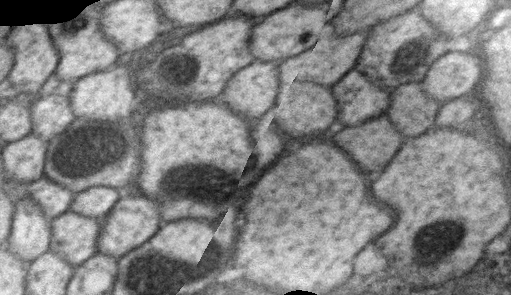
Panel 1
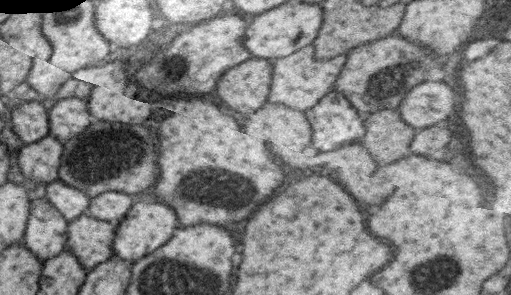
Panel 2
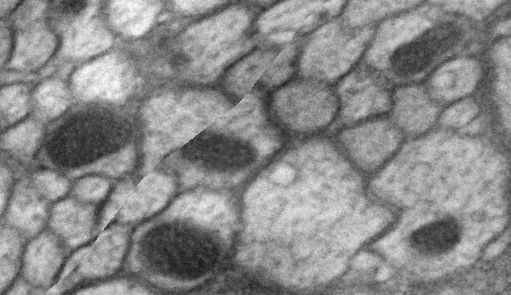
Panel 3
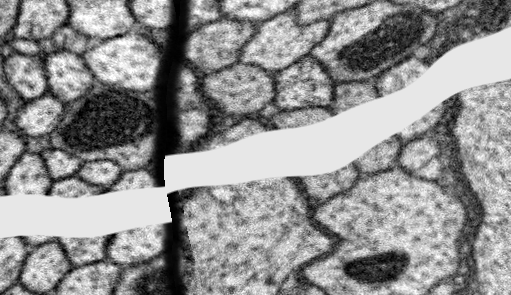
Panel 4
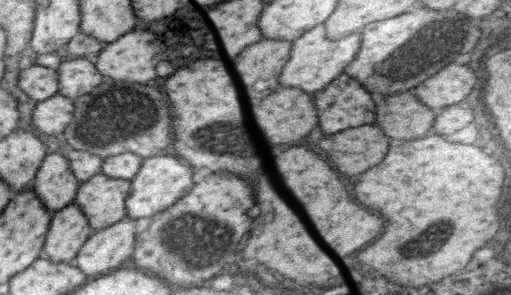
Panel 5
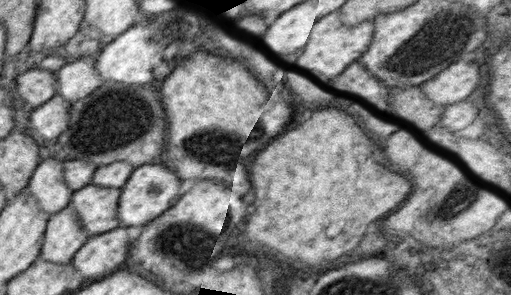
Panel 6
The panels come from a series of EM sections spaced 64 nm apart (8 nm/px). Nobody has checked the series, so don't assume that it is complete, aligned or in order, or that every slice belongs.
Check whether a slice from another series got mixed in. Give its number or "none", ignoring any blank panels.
none

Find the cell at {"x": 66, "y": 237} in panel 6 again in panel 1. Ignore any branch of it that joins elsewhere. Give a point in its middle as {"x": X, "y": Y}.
{"x": 46, "y": 278}

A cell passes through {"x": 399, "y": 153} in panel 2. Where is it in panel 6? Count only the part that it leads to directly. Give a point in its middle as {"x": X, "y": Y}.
{"x": 411, "y": 108}

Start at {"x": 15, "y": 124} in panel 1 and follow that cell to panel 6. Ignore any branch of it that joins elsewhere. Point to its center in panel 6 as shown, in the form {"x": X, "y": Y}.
{"x": 36, "y": 86}

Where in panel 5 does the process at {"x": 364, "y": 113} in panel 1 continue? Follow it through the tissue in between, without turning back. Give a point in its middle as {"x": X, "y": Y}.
{"x": 342, "y": 105}

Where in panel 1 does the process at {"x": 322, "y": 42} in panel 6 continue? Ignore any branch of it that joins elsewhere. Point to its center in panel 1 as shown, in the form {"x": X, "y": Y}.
{"x": 320, "y": 57}

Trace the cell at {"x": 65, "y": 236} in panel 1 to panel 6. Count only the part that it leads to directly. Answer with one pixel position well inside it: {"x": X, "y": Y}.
{"x": 96, "y": 207}

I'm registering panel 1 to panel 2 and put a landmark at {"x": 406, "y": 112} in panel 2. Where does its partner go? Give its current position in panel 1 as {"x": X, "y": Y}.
{"x": 434, "y": 82}

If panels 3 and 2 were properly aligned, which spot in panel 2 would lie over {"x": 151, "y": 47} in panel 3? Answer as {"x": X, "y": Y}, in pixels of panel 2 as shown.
{"x": 148, "y": 52}

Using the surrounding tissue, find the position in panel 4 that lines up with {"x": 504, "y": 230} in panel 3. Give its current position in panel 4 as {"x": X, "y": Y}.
{"x": 448, "y": 278}

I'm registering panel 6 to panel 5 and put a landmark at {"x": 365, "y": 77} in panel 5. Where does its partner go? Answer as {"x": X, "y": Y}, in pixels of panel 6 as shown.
{"x": 374, "y": 70}

